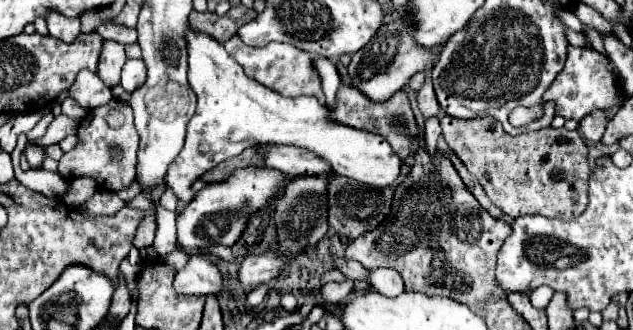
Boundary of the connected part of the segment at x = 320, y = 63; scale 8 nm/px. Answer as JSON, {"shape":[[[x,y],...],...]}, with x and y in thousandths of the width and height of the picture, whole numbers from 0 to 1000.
{"shape":[[[496,170],[496,206],[502,212],[502,224],[509,236],[509,267],[512,267],[512,285],[515,285],[515,321],[528,327],[531,285],[540,261],[537,218],[518,176],[509,176],[509,170]]]}

